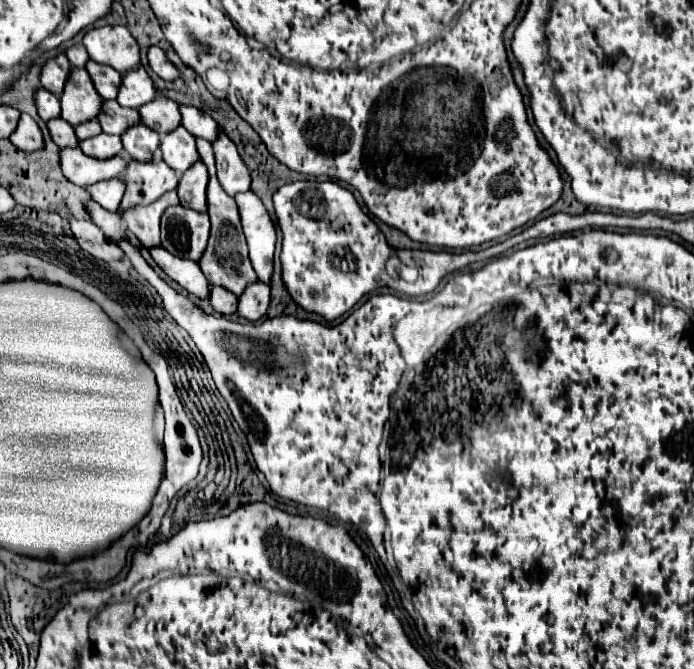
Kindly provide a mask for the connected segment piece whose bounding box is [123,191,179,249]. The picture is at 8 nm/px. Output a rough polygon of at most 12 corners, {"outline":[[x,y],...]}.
{"outline":[[177,191],[123,215],[145,249],[161,245],[161,215],[179,205]]}

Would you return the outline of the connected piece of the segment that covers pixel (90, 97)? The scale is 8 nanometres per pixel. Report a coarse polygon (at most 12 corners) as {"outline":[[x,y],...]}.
{"outline":[[73,69],[61,117],[73,127],[95,119],[103,99],[85,69]]}

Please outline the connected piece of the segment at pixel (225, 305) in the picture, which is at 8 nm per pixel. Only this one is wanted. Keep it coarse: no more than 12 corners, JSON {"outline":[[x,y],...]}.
{"outline":[[211,287],[213,309],[221,315],[237,313],[237,297],[223,287]]}

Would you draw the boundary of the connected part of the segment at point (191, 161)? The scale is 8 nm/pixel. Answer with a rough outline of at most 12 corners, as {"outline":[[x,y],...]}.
{"outline":[[185,127],[161,135],[163,161],[179,175],[199,161]]}

